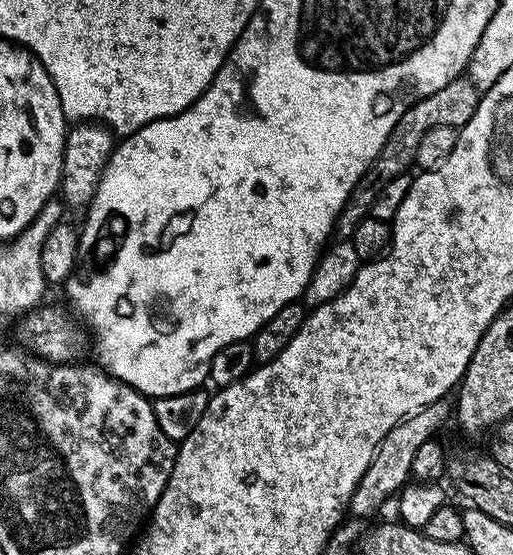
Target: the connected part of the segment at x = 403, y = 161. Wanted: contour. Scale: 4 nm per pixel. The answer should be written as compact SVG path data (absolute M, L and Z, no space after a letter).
M460 75L454 77L449 83L445 83L445 87L441 87L441 91L433 91L433 95L425 95L425 99L410 105L405 111L405 115L401 115L401 119L397 119L393 131L389 131L389 139L385 139L385 147L381 147L381 151L377 151L377 159L373 159L373 163L365 171L365 175L361 175L361 179L353 187L345 207L341 207L339 218L335 221L334 236L339 239L351 238L359 224L366 217L371 216L373 199L377 199L379 189L385 187L385 183L389 179L397 179L397 175L408 172L415 165L417 146L421 143L421 138L425 136L425 131L438 125L459 129L465 123L469 123L469 119L473 119L473 111L477 111L480 96L481 91L471 82L471 78Z

